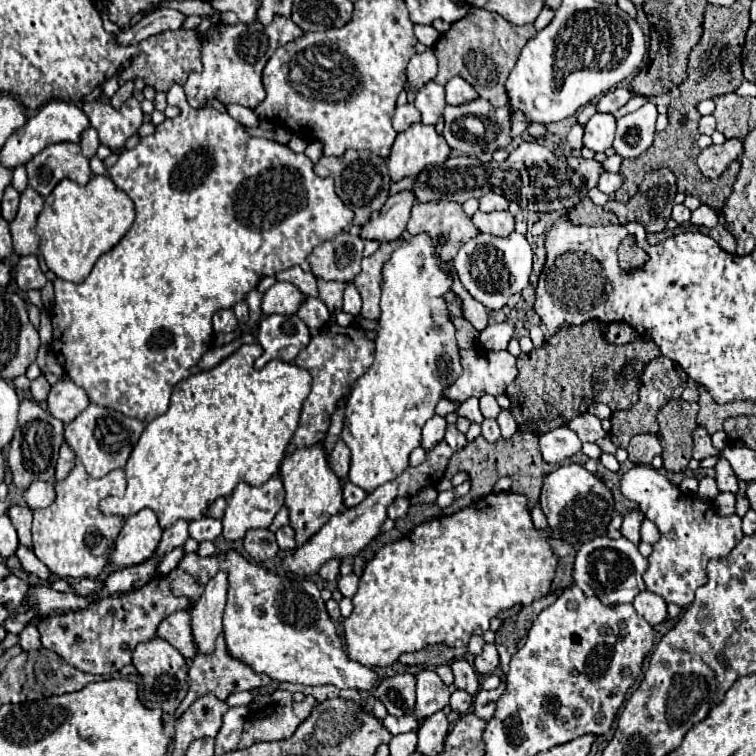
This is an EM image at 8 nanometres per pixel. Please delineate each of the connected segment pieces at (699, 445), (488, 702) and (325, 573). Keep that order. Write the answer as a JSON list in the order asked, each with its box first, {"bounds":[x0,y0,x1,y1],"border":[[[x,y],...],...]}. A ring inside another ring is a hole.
[{"bounds":[692,427,718,461],"border":[[[698,427],[692,437],[694,437],[694,449],[692,449],[694,459],[700,461],[700,459],[704,459],[704,457],[714,457],[714,455],[718,455],[718,449],[714,449],[714,445],[712,445],[710,435],[708,435],[706,429]]]},{"bounds":[474,683,504,721],"border":[[[500,683],[498,689],[494,691],[484,691],[480,689],[478,695],[476,695],[476,703],[474,703],[474,713],[476,717],[488,721],[492,715],[494,715],[494,707],[496,707],[496,701],[498,697],[504,693],[504,683]]]},{"bounds":[318,559,340,581],"border":[[[332,559],[332,561],[326,561],[322,565],[322,569],[318,571],[318,575],[324,579],[324,581],[336,581],[338,579],[338,567],[340,567],[340,559]]]}]

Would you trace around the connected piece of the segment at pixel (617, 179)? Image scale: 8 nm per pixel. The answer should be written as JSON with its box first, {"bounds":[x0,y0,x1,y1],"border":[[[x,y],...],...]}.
{"bounds":[598,171,622,195],"border":[[[606,171],[606,173],[600,175],[598,189],[600,189],[602,193],[612,195],[620,185],[622,185],[622,177],[620,177],[620,173],[608,173],[608,171]]]}

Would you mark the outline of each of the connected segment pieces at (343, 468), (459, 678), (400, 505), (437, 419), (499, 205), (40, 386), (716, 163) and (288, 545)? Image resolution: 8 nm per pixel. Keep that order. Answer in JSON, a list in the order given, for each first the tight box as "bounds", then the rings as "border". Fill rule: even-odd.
[{"bounds":[328,439,350,479],"border":[[[342,439],[336,441],[332,453],[328,455],[328,463],[332,467],[332,471],[336,473],[338,479],[346,479],[348,477],[348,467],[350,467],[350,449],[346,447],[346,443]]]},{"bounds":[450,659,480,695],"border":[[[456,659],[450,667],[452,667],[452,673],[454,673],[454,685],[458,689],[468,691],[470,695],[476,695],[480,683],[478,683],[474,667],[466,659]]]},{"bounds":[390,499,410,519],"border":[[[396,499],[392,505],[390,505],[390,519],[400,519],[400,517],[404,517],[406,513],[408,513],[408,507],[410,507],[410,503],[406,501],[406,499]]]},{"bounds":[422,415,446,449],"border":[[[434,415],[432,419],[426,421],[424,429],[422,429],[422,449],[432,449],[436,443],[442,441],[446,431],[446,419],[440,415]]]},{"bounds":[480,193,510,211],"border":[[[486,193],[484,197],[480,197],[480,209],[482,211],[502,211],[502,209],[508,209],[510,201],[502,195],[496,195],[496,193]]]},{"bounds":[30,375,50,403],"border":[[[40,375],[38,379],[34,379],[30,383],[30,395],[32,395],[32,401],[36,401],[36,403],[46,401],[48,391],[50,391],[50,383],[44,379],[44,375]]]},{"bounds":[698,139,744,179],"border":[[[728,139],[724,145],[710,145],[698,155],[698,167],[706,177],[716,179],[728,169],[732,161],[742,155],[742,151],[744,147],[740,139]]]},{"bounds":[276,525,296,549],"border":[[[284,525],[276,531],[276,541],[278,541],[278,547],[280,549],[294,549],[296,543],[294,543],[294,531],[290,525]]]}]

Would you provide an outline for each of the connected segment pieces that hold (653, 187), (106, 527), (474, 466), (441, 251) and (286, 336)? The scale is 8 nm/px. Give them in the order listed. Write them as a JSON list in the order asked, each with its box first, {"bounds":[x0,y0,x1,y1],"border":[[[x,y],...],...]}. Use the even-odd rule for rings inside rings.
[{"bounds":[604,169,676,233],"border":[[[668,169],[648,173],[638,193],[624,205],[610,199],[604,209],[612,211],[620,223],[640,221],[648,233],[664,231],[676,197],[676,177]]]},{"bounds":[34,463,126,579],"border":[[[76,463],[72,473],[64,481],[56,483],[56,501],[46,509],[34,509],[34,555],[60,579],[96,579],[108,563],[112,543],[118,537],[124,521],[116,515],[102,515],[98,503],[108,495],[124,495],[124,489],[126,477],[122,469],[116,469],[100,479],[92,479],[84,467]]]},{"bounds":[448,431,550,509],"border":[[[516,431],[508,441],[498,439],[496,443],[488,443],[482,435],[476,437],[474,441],[470,441],[448,463],[448,475],[450,477],[458,471],[466,471],[472,479],[472,489],[470,489],[472,501],[478,501],[484,495],[488,495],[498,477],[510,477],[514,481],[510,491],[514,491],[518,495],[524,495],[528,499],[528,507],[534,509],[534,505],[538,503],[538,493],[542,489],[542,481],[544,481],[546,473],[550,473],[550,465],[548,465],[548,471],[546,471],[546,463],[542,459],[540,451],[538,451],[538,435]]]},{"bounds":[406,201,478,261],"border":[[[452,201],[440,203],[416,203],[408,219],[406,231],[410,235],[428,233],[436,241],[436,253],[440,259],[450,261],[456,257],[460,245],[478,235],[478,229],[472,225],[472,219],[464,215],[462,205]],[[446,235],[442,241],[440,237]]]},{"bounds":[254,315,310,369],"border":[[[266,315],[258,323],[256,339],[262,345],[264,353],[254,361],[254,369],[262,369],[272,359],[292,363],[298,351],[308,345],[310,331],[296,315]]]}]

